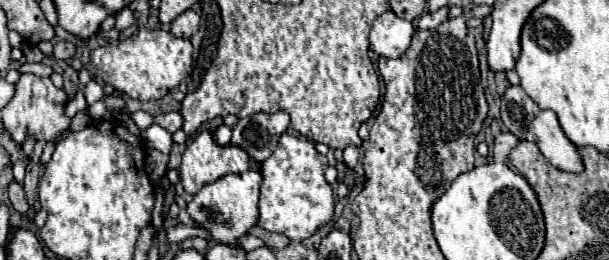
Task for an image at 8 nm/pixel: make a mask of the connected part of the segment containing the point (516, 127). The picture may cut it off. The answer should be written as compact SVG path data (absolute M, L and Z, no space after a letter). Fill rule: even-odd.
M509 87L501 99L501 121L503 125L521 141L531 141L535 143L541 153L545 155L545 159L567 173L579 173L583 171L583 161L579 159L579 151L577 147L567 139L567 135L563 133L557 115L553 111L543 111L539 109L539 105L521 89L521 87Z

